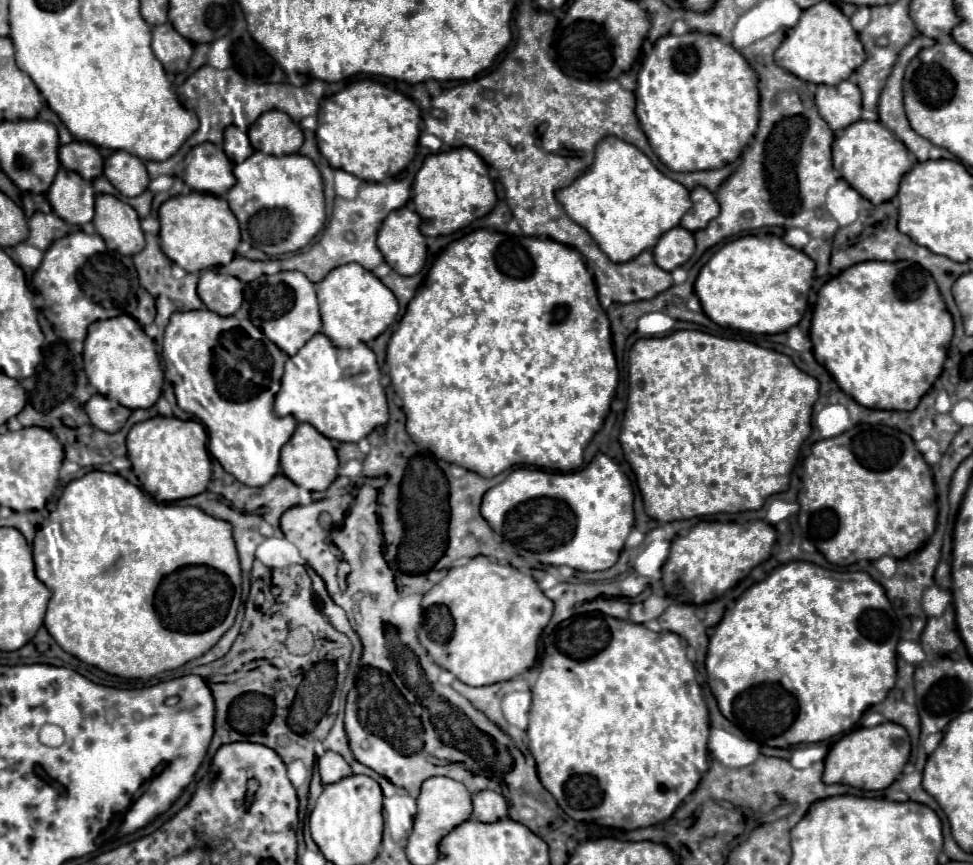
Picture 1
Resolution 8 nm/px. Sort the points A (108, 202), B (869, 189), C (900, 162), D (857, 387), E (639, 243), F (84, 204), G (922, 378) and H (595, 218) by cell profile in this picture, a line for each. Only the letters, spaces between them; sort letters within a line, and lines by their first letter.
A
B C
D G
E H
F

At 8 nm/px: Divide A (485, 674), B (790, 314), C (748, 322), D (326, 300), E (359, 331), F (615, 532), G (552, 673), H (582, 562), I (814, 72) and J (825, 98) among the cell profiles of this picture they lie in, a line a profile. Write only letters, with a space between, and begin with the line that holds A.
A
B C
D E
F H
G
I
J

